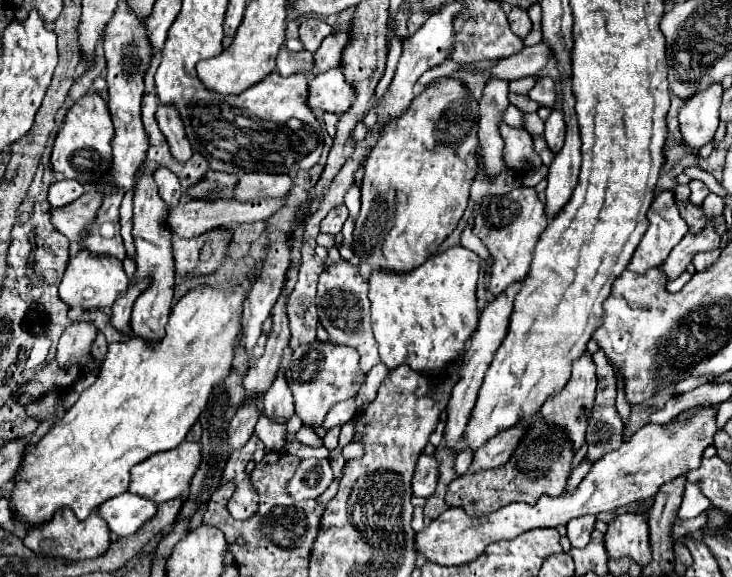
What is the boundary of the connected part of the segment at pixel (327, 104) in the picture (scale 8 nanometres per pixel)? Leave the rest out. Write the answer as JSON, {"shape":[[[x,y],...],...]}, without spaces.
{"shape":[[[331,69],[327,73],[319,73],[309,83],[307,105],[311,109],[329,111],[329,113],[345,113],[355,101],[355,91],[347,85],[341,69]]]}

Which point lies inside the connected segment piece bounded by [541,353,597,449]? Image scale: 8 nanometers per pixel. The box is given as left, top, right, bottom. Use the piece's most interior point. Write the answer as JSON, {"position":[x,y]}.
{"position":[571,408]}

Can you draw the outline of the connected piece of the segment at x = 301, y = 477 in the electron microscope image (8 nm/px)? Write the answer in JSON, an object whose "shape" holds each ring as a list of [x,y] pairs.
{"shape":[[[303,459],[293,479],[289,481],[289,493],[299,499],[317,499],[333,481],[329,459]]]}

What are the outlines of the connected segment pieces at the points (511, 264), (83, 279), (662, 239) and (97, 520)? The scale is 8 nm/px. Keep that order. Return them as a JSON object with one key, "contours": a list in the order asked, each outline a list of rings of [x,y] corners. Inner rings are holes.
{"contours":[[[[517,187],[501,197],[485,197],[481,203],[481,211],[475,217],[473,233],[483,241],[493,257],[491,265],[491,281],[489,291],[499,295],[513,281],[527,277],[527,269],[531,267],[531,253],[539,235],[545,229],[545,205],[539,201],[537,191],[533,187]]],[[[81,249],[73,259],[69,259],[63,281],[59,285],[59,297],[69,307],[85,307],[85,309],[103,309],[111,307],[129,287],[129,277],[123,271],[123,263],[117,257],[99,257],[95,253],[87,253]]],[[[661,191],[655,197],[647,219],[649,229],[645,231],[641,243],[637,245],[631,257],[631,263],[627,265],[627,269],[635,273],[645,273],[651,267],[663,265],[671,249],[683,239],[689,229],[683,217],[679,215],[673,191]]],[[[57,509],[55,515],[41,525],[33,525],[31,529],[27,529],[27,535],[23,539],[23,543],[33,551],[33,553],[41,553],[41,555],[51,555],[51,557],[65,557],[65,559],[93,559],[103,555],[109,549],[111,543],[111,531],[107,529],[105,521],[99,517],[99,509],[91,511],[91,515],[83,521],[79,521],[75,517],[75,513],[71,509]],[[43,539],[55,541],[55,543],[43,543]]]]}

